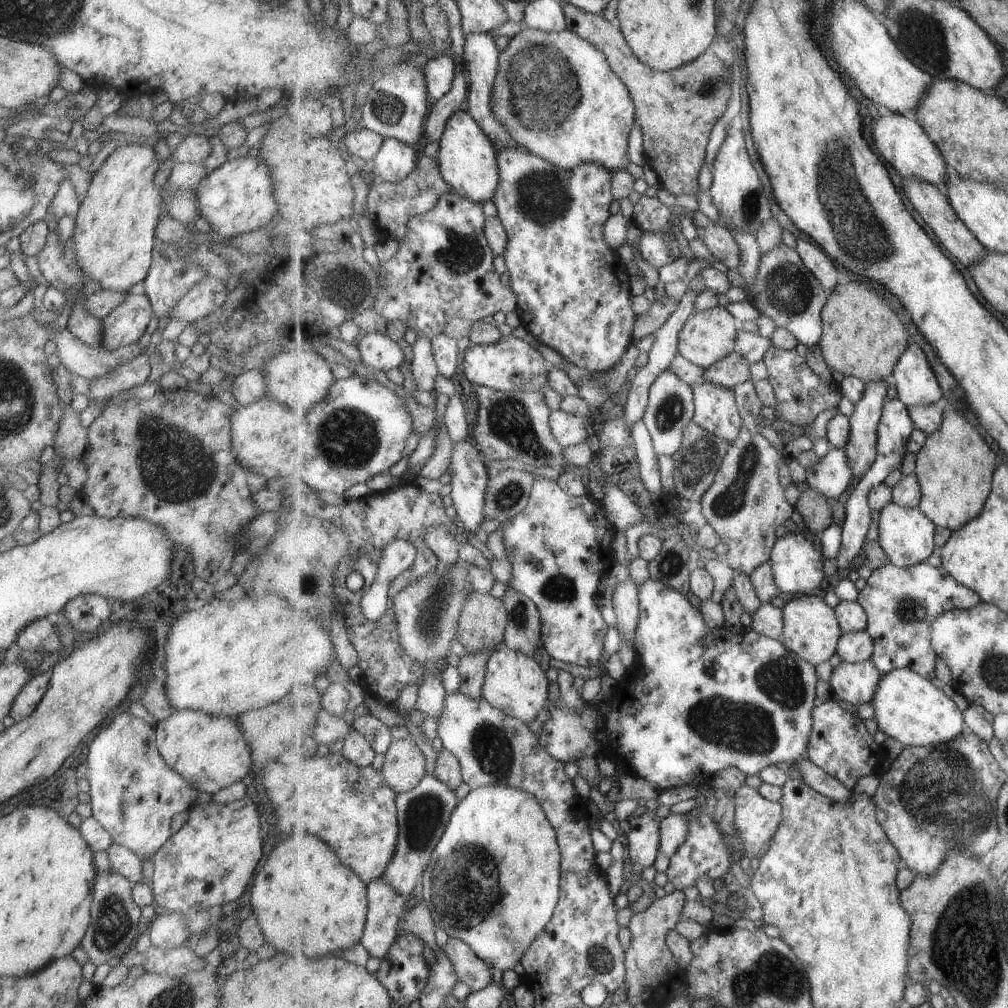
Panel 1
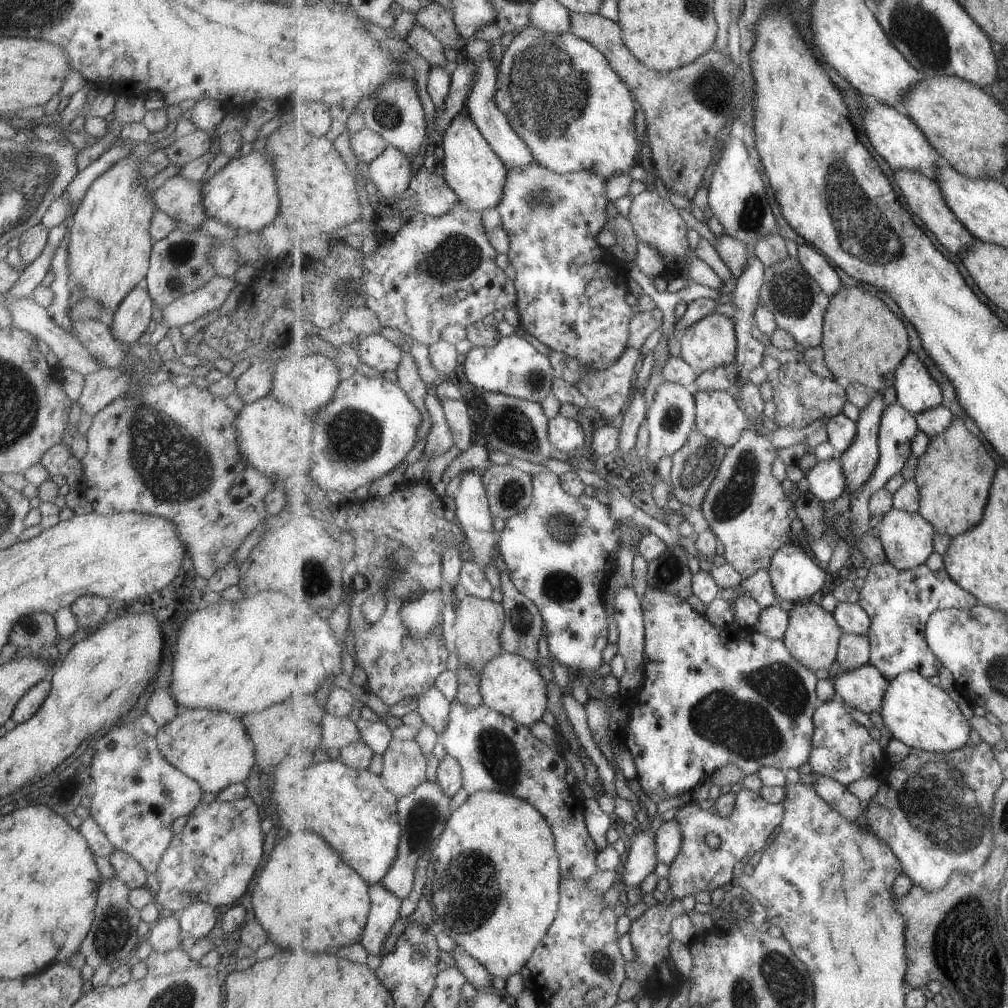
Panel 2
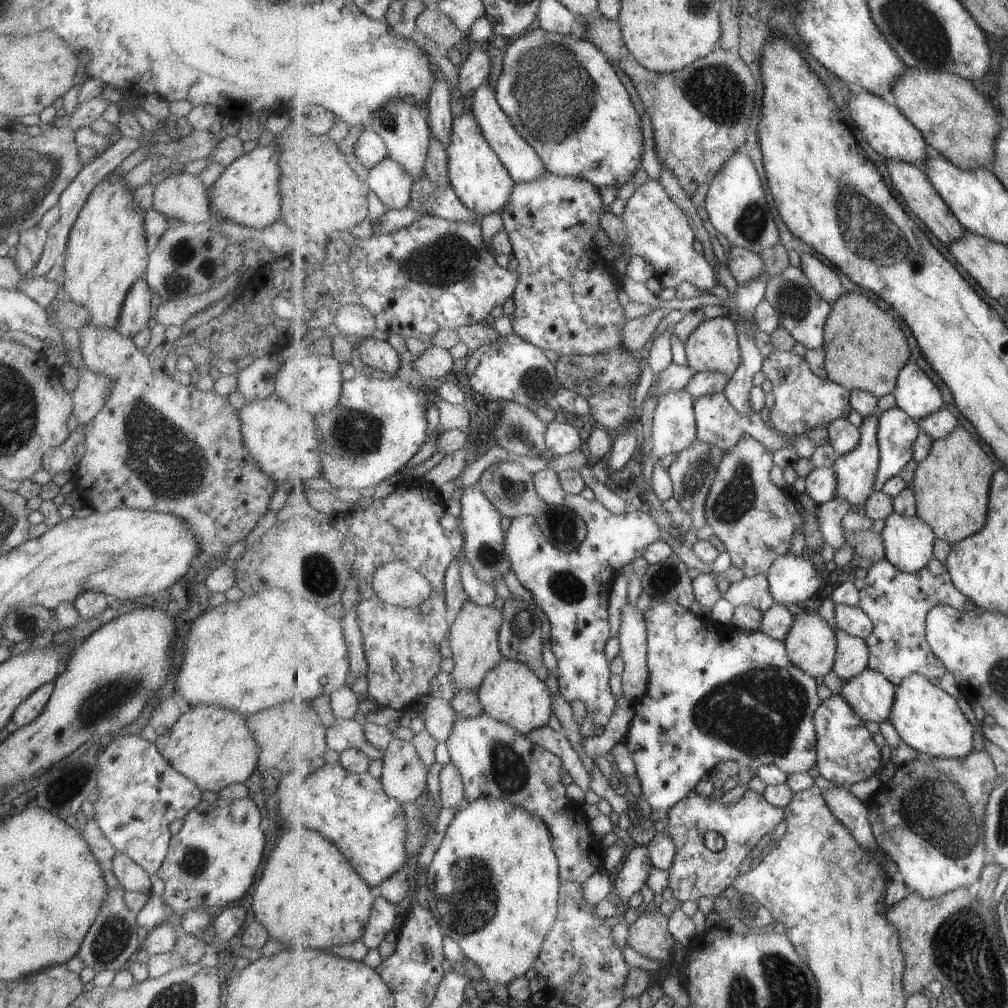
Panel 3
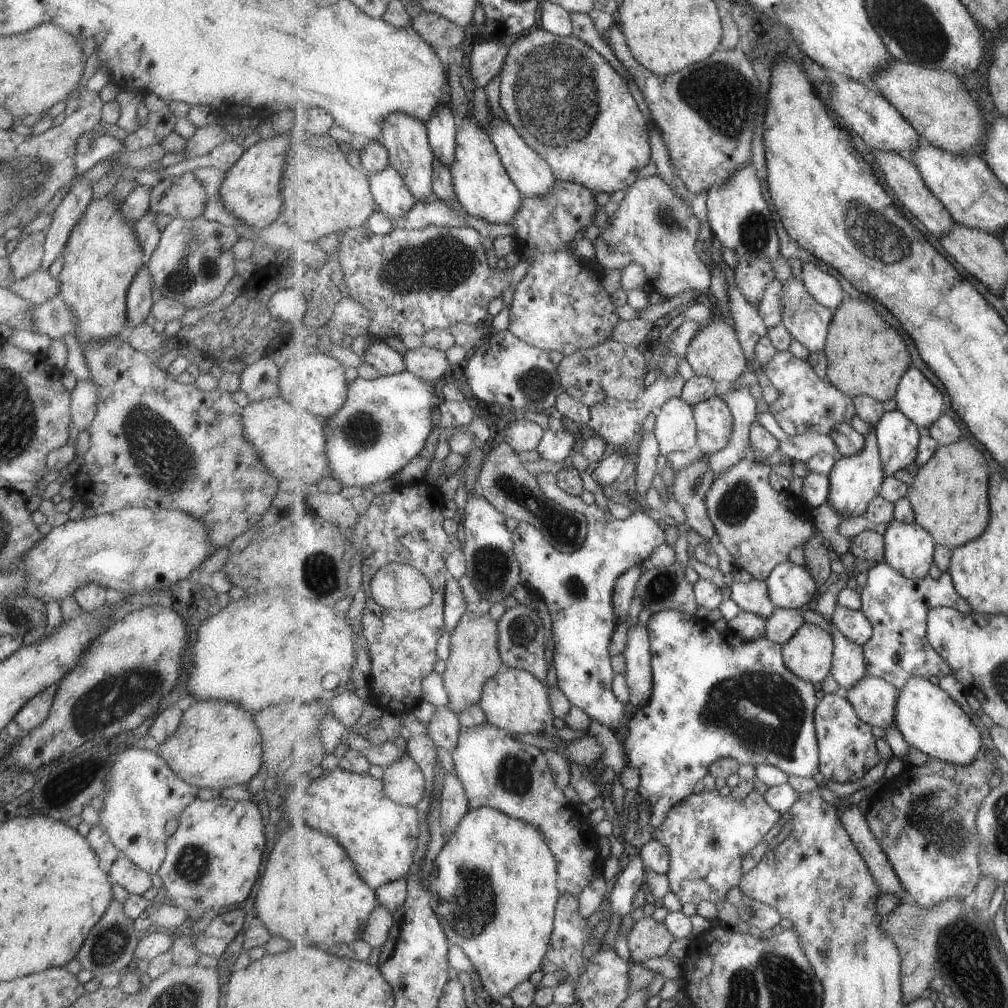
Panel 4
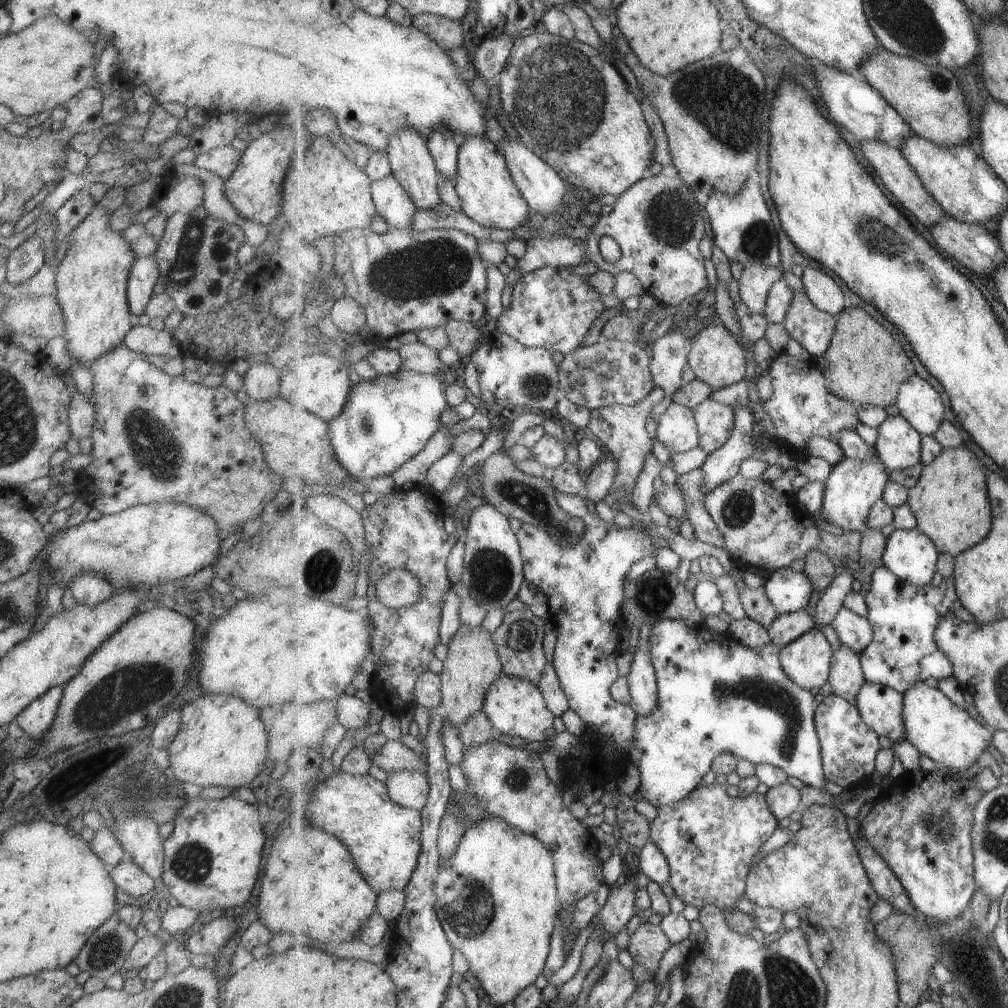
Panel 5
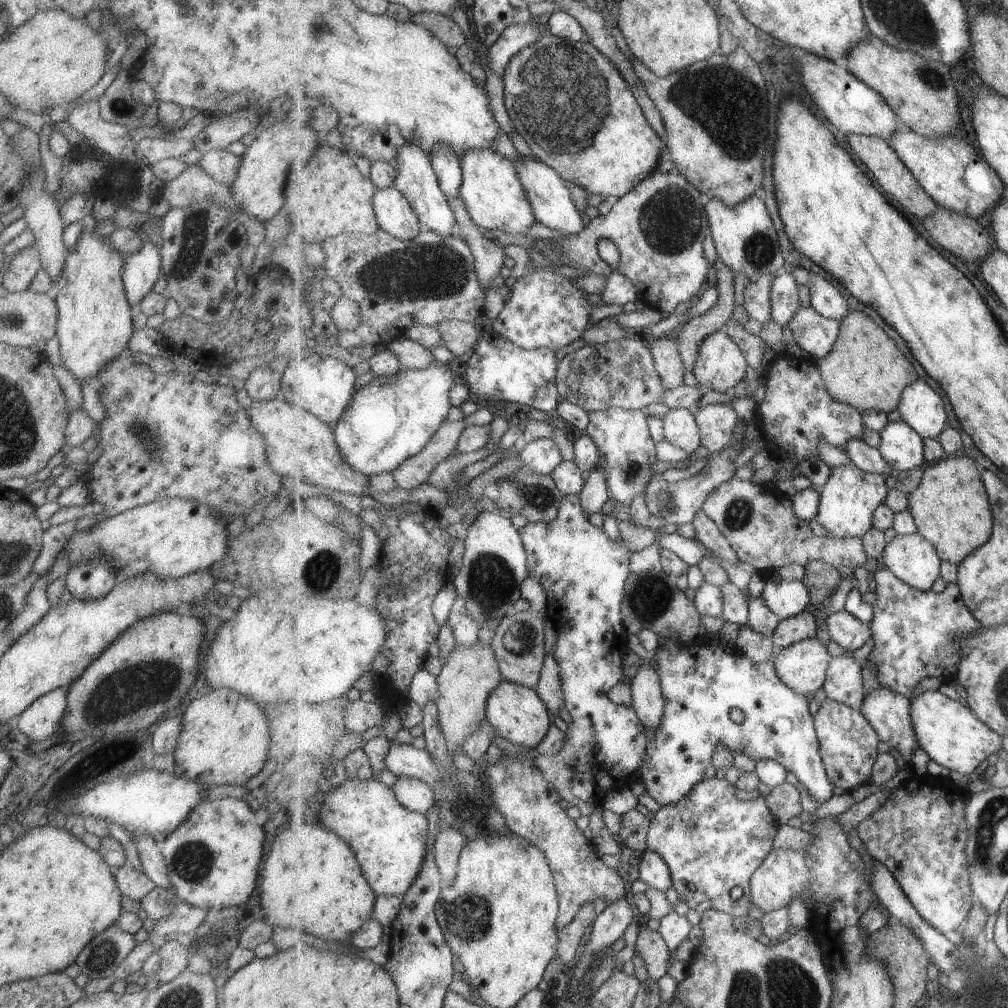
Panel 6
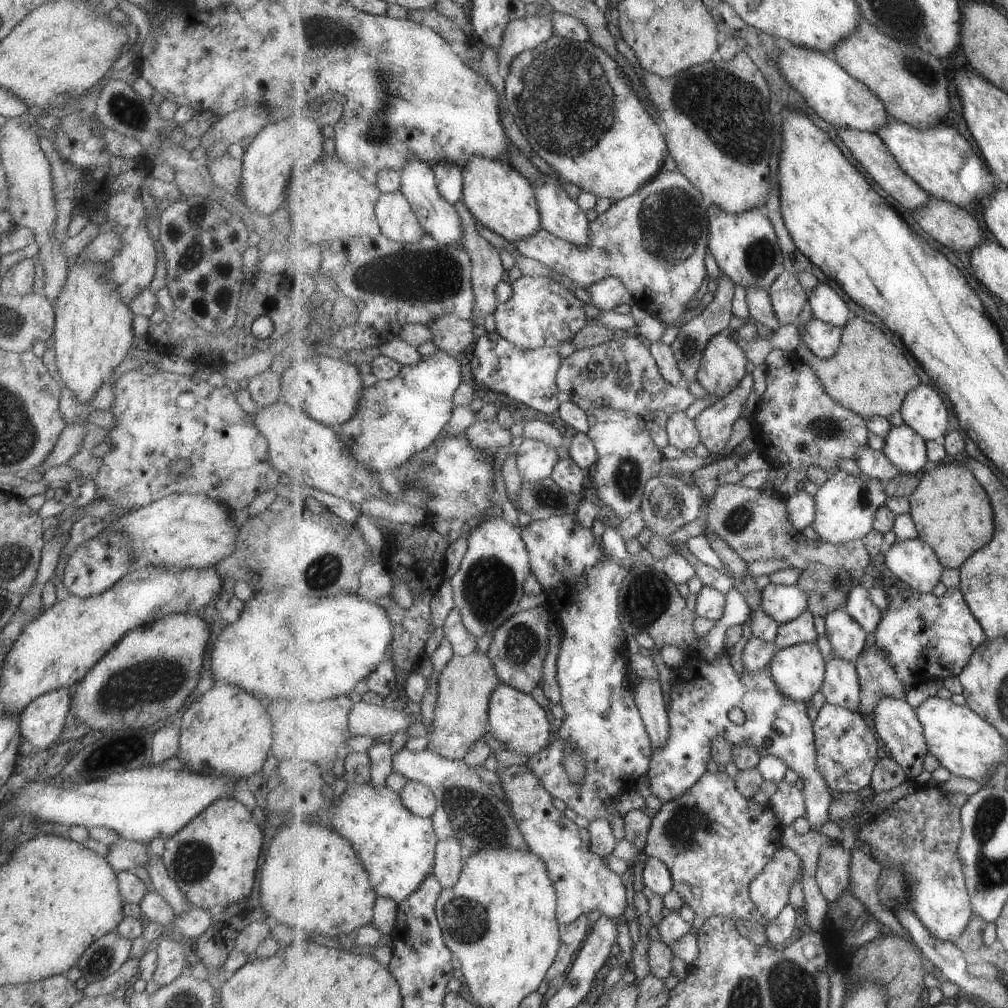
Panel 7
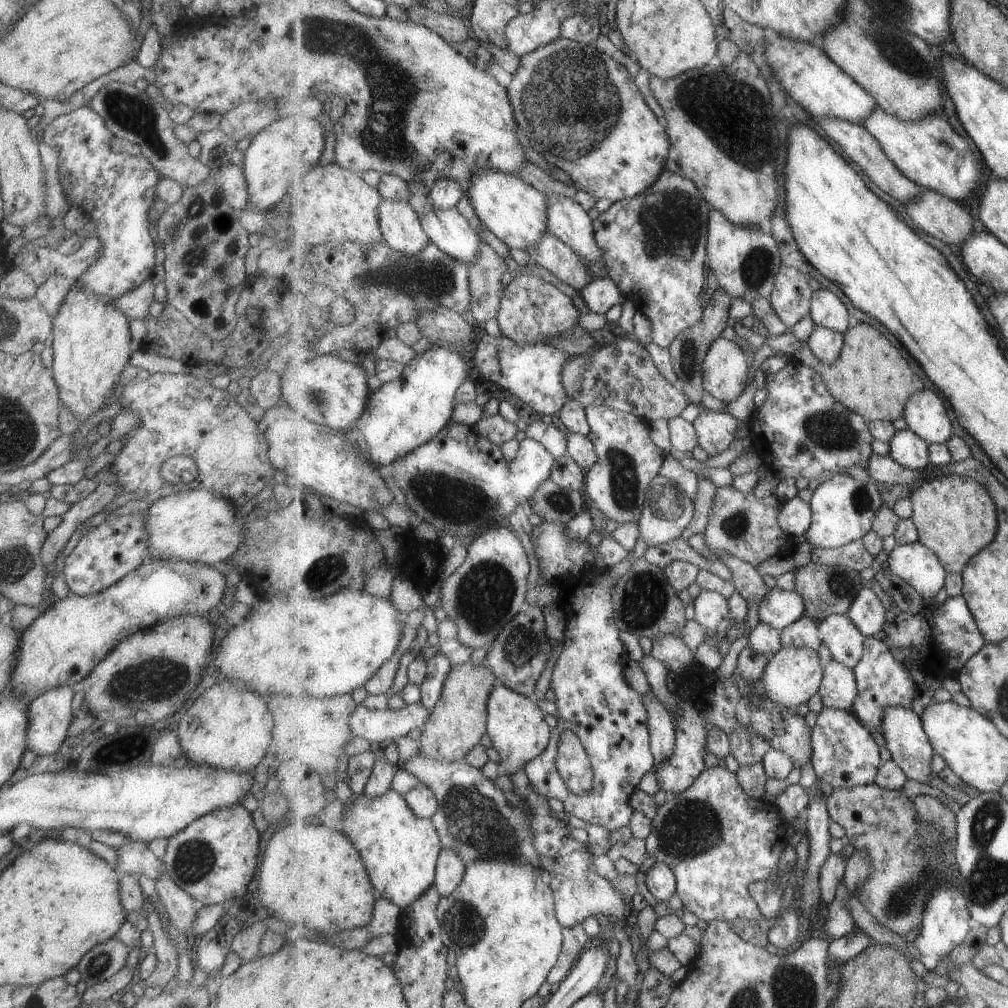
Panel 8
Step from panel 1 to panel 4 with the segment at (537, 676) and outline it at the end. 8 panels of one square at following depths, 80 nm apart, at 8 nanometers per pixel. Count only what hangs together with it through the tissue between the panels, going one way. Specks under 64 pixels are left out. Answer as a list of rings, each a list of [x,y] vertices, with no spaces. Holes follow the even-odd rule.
[[[504,668],[493,675],[484,686],[480,705],[486,712],[488,722],[511,734],[559,734],[553,726],[555,716],[550,703],[550,688],[544,681],[523,669]]]

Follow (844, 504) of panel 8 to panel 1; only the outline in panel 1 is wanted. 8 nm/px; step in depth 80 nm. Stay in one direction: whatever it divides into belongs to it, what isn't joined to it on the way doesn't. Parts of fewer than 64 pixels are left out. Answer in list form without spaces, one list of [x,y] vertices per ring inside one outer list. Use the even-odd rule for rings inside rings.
[[[886,382],[869,384],[865,398],[857,404],[851,420],[851,440],[846,446],[849,466],[853,476],[857,477],[869,472],[877,460],[878,430],[883,417],[887,399]]]

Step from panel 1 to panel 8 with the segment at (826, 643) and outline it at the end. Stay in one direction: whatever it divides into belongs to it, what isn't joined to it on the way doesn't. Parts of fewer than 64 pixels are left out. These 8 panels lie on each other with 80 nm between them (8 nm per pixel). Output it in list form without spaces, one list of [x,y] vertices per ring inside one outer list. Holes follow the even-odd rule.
[[[783,647],[772,656],[761,679],[764,680],[769,698],[788,707],[797,707],[803,702],[809,702],[820,692],[825,678],[824,670],[825,664],[816,650],[807,647]]]

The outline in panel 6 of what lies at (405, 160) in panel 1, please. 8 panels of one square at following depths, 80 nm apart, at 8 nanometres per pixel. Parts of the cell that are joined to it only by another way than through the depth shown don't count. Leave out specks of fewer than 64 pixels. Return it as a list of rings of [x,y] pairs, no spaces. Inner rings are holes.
[[[397,185],[378,189],[374,207],[380,228],[397,238],[415,238],[423,229],[419,215]]]

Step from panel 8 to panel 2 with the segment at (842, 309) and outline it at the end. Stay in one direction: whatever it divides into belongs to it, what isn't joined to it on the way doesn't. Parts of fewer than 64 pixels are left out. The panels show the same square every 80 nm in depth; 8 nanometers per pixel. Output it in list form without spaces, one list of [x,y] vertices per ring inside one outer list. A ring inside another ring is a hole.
[[[809,243],[802,244],[798,258],[801,264],[804,264],[805,270],[817,279],[829,296],[841,290],[843,284],[837,270],[833,268],[833,262],[815,246]]]

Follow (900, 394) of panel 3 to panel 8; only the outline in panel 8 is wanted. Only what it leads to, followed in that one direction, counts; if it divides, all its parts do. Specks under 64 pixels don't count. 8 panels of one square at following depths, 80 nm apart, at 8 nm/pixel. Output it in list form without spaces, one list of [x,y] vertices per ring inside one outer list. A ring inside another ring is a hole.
[[[929,388],[917,391],[908,400],[904,420],[909,429],[929,444],[943,444],[953,436],[953,424],[947,408],[943,400]]]

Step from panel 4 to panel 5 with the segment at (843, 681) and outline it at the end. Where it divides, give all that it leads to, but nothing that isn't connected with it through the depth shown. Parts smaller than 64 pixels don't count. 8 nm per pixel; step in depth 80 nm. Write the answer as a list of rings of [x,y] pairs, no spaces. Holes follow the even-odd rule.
[[[842,643],[833,651],[832,670],[828,680],[832,694],[856,702],[857,695],[866,681],[862,653],[856,653],[853,648]]]

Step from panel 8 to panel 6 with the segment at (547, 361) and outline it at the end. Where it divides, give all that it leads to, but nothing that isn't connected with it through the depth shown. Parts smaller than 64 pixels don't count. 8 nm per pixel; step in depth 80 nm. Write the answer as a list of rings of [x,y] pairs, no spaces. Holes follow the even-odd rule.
[[[492,326],[481,335],[473,354],[468,360],[466,382],[479,400],[505,400],[531,406],[537,410],[557,410],[560,393],[556,378],[560,361],[555,351],[547,347],[524,349],[499,334]]]

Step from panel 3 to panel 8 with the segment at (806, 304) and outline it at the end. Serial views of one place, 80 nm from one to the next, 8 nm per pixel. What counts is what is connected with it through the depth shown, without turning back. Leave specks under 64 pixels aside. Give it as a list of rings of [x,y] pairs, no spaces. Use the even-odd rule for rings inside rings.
[[[815,325],[807,341],[822,363],[831,364],[841,356],[845,334],[826,326]]]

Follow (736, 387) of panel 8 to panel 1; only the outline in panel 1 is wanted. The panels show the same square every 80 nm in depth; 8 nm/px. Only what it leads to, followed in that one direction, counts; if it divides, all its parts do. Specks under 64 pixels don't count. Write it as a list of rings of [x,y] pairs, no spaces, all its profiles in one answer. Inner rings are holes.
[[[717,305],[713,310],[704,310],[691,315],[683,327],[678,344],[680,353],[696,365],[706,368],[712,367],[718,360],[729,356],[737,350],[739,336],[739,320],[729,312],[727,307]]]

